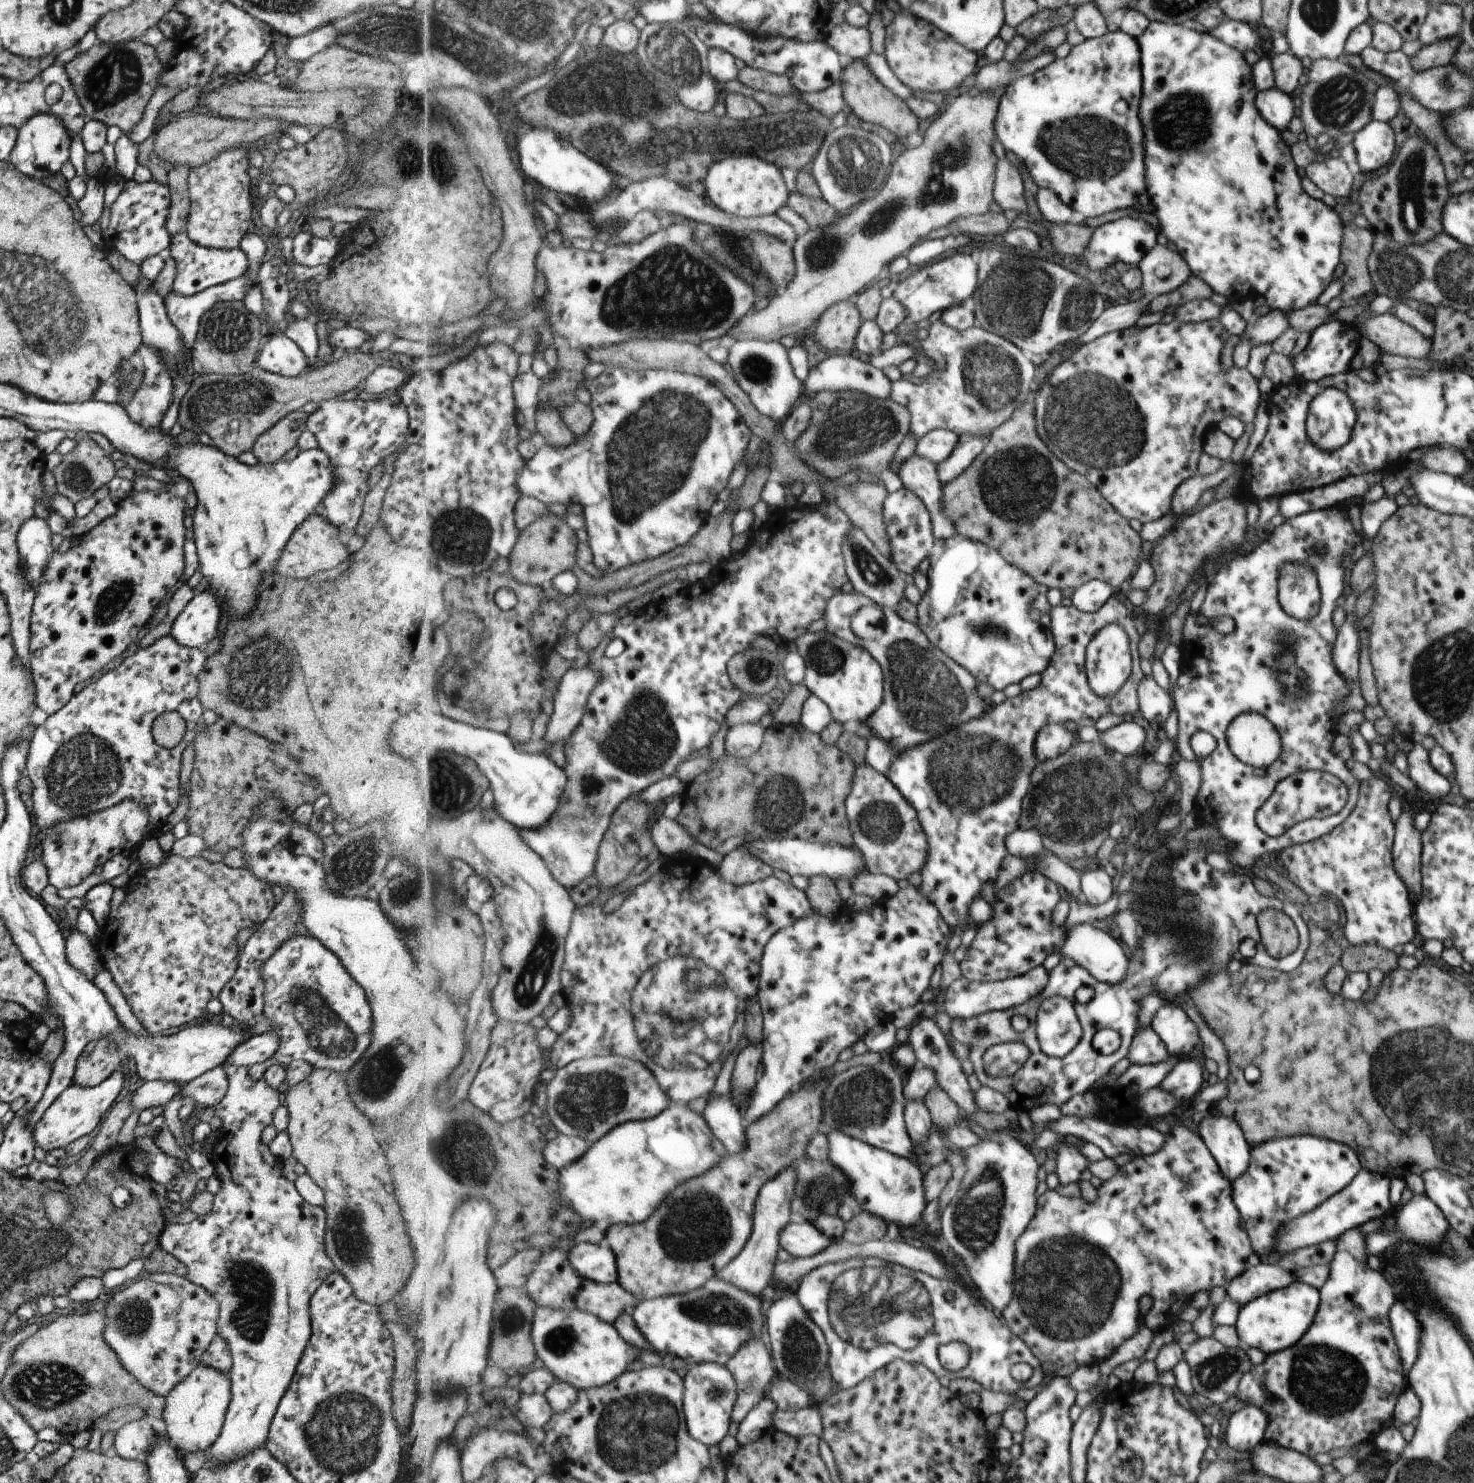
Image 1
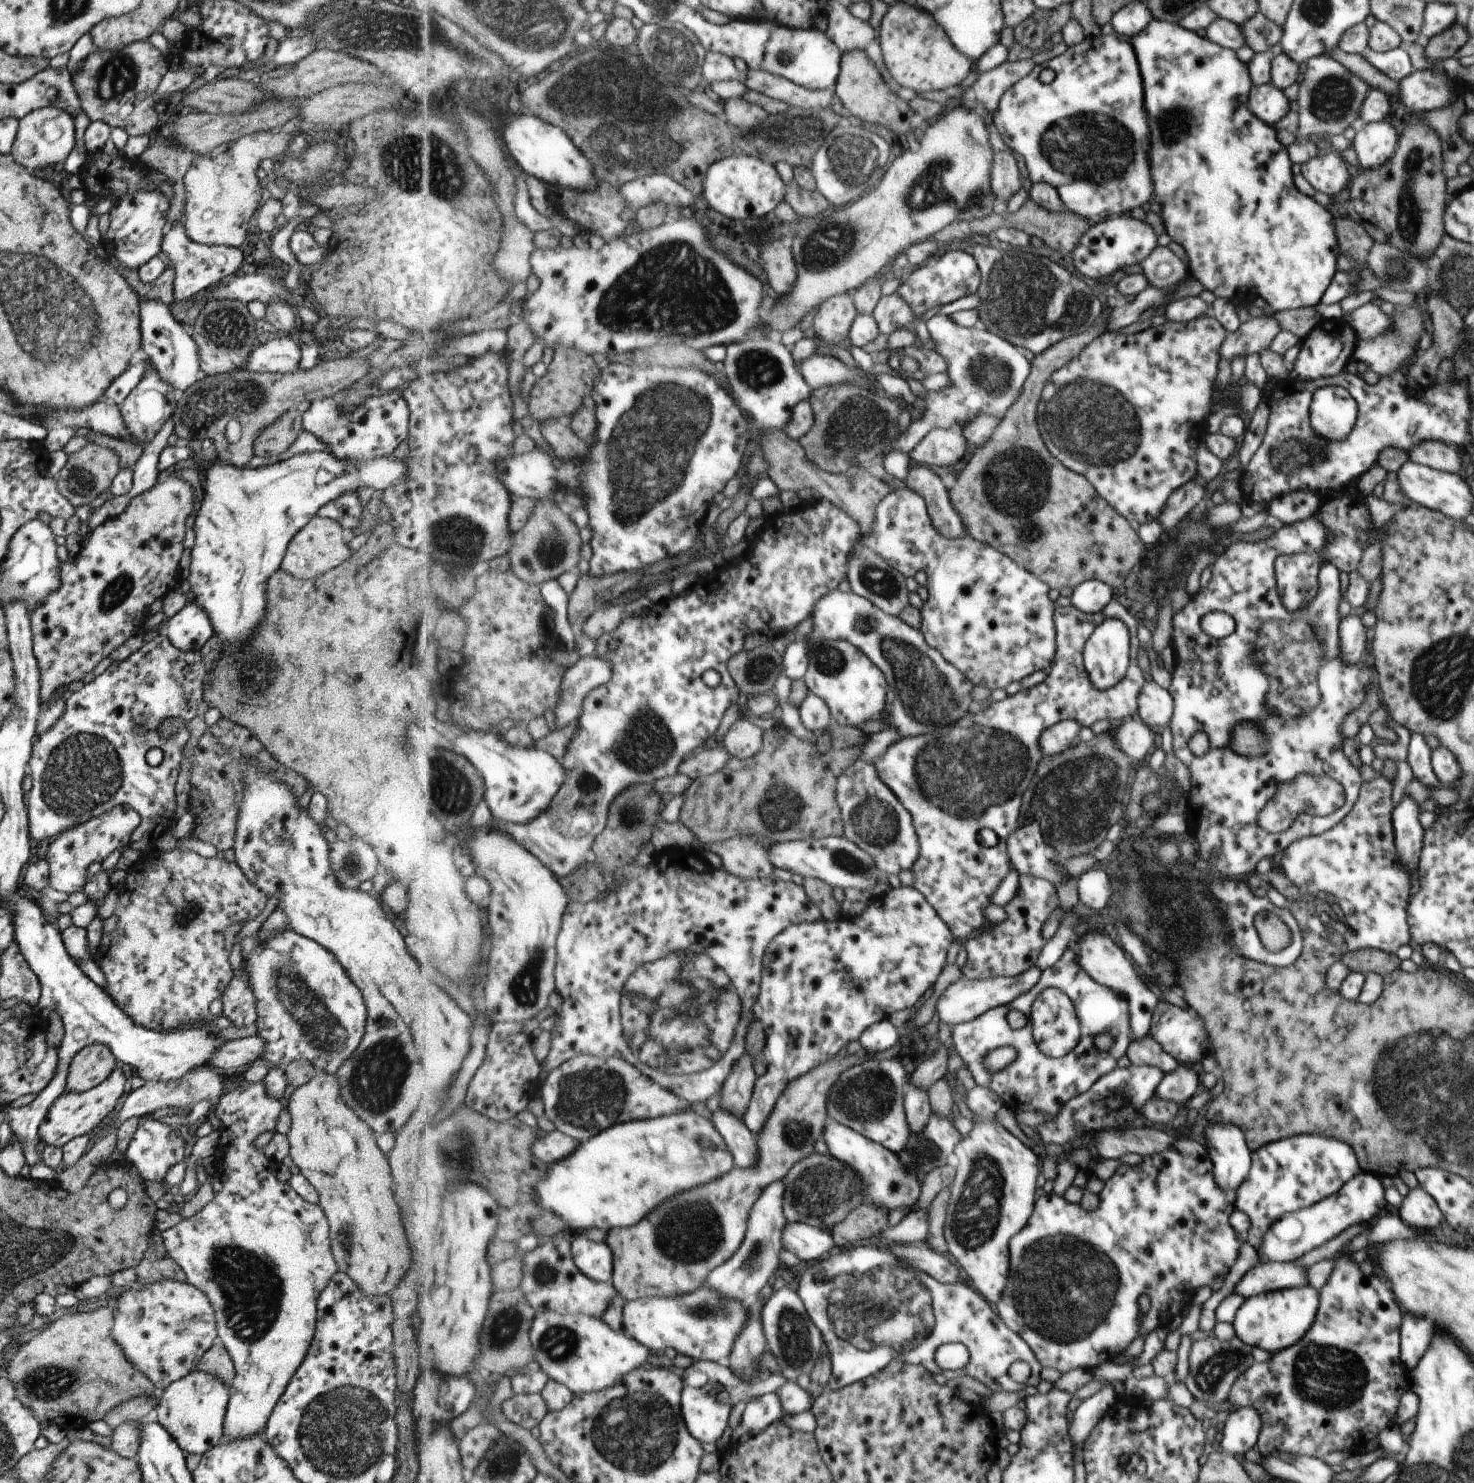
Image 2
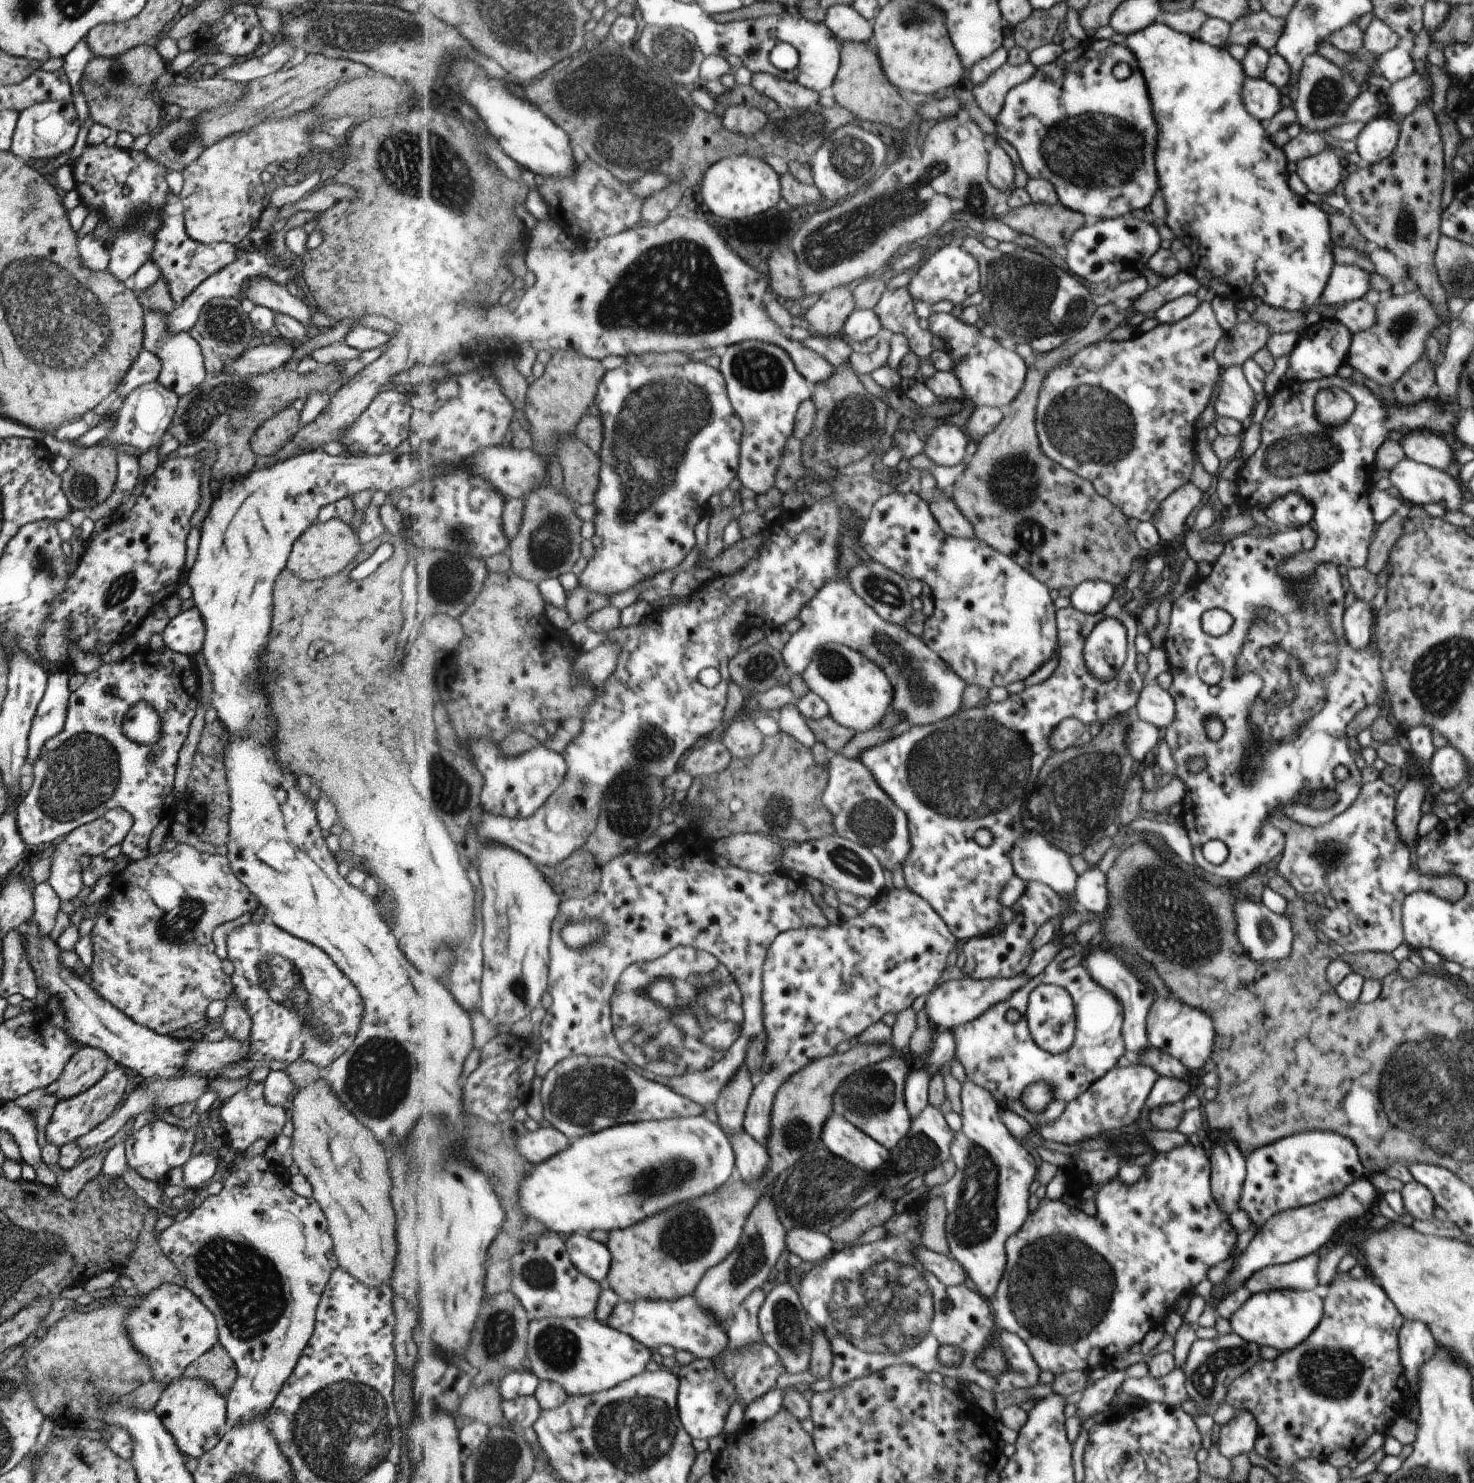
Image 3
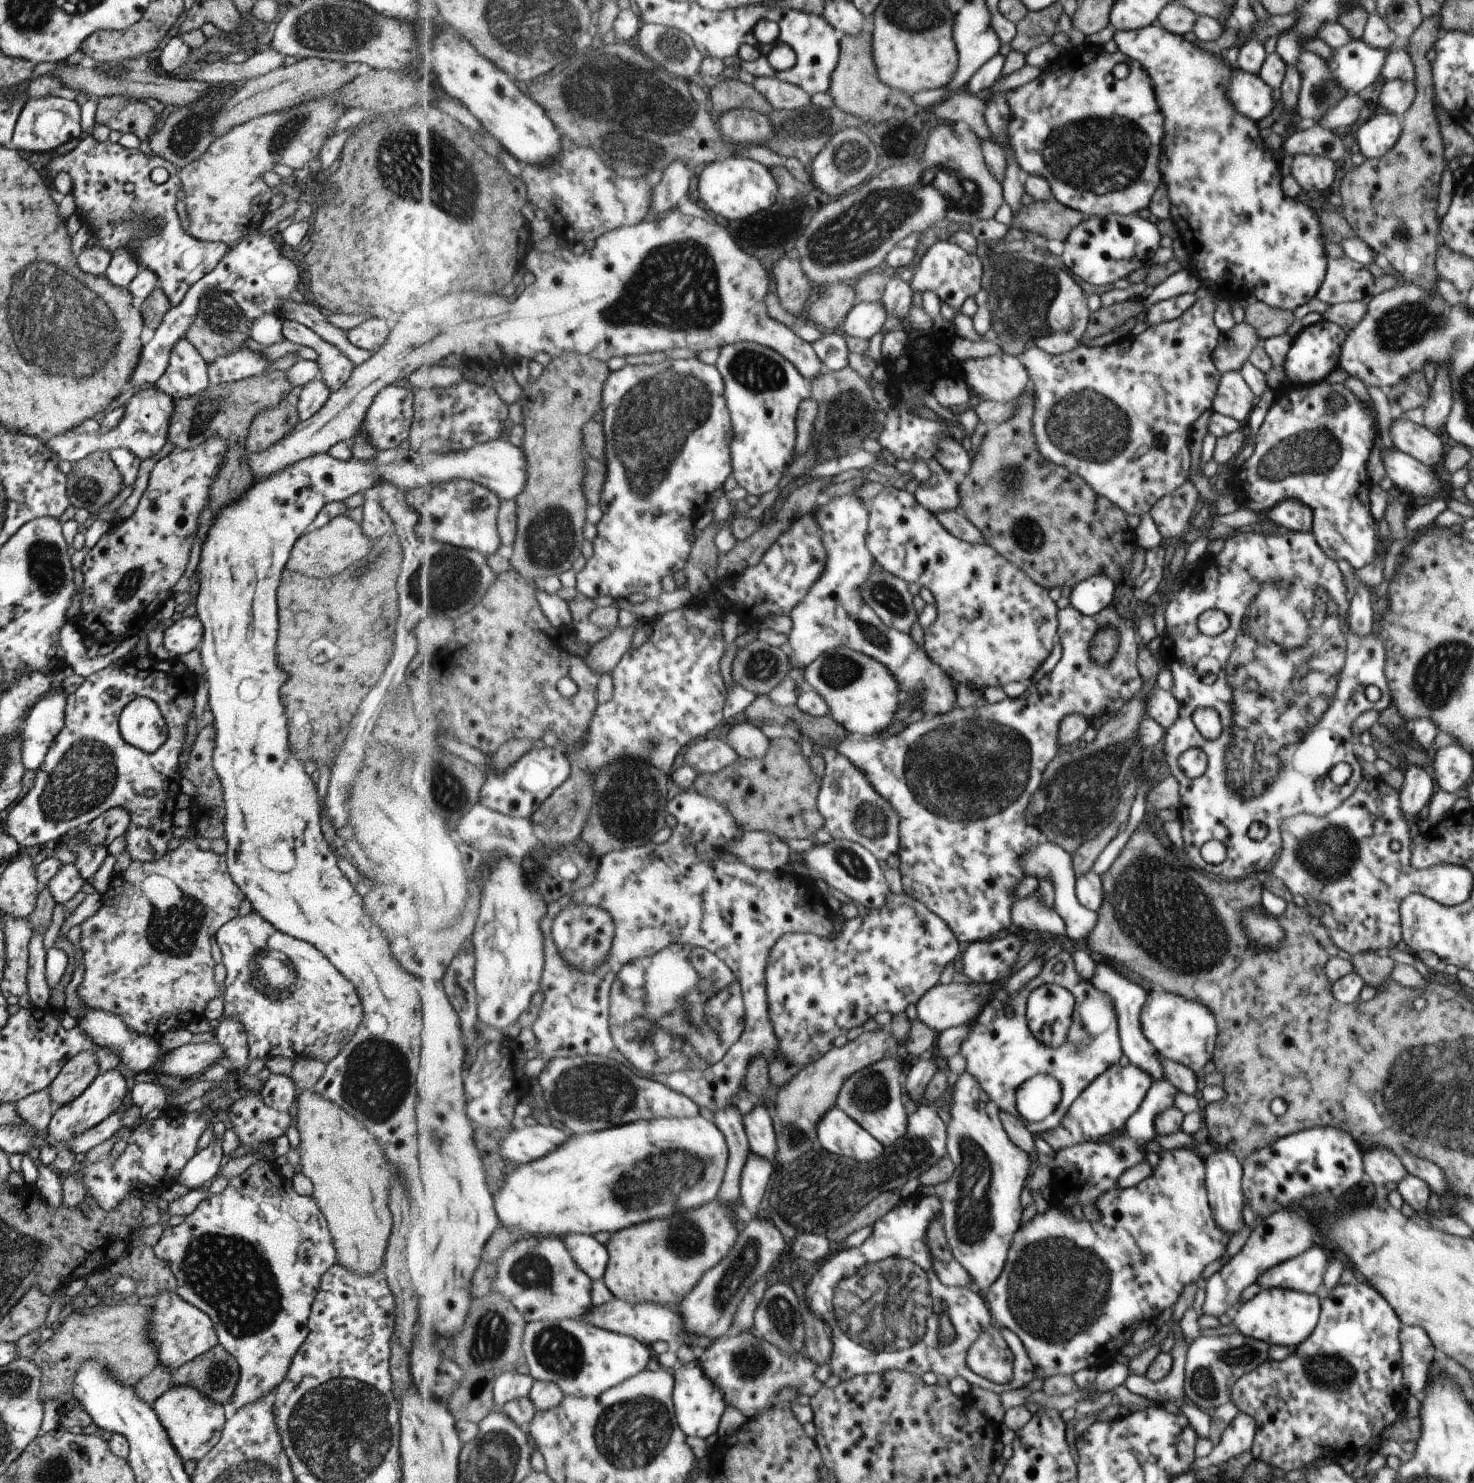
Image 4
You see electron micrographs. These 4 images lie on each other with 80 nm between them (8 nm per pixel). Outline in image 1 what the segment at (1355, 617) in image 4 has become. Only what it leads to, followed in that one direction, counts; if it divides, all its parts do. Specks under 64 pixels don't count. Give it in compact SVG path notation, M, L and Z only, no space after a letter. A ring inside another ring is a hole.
M1345 622L1338 629L1332 649L1332 662L1343 678L1354 686L1359 680L1359 638L1354 623Z

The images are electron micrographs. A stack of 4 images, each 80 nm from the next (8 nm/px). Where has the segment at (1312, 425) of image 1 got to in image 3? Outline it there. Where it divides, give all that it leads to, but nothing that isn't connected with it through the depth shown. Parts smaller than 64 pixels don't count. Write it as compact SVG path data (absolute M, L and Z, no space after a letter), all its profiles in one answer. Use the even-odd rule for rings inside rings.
M1340 387L1321 390L1316 396L1316 412L1326 427L1343 425L1355 408L1352 396Z

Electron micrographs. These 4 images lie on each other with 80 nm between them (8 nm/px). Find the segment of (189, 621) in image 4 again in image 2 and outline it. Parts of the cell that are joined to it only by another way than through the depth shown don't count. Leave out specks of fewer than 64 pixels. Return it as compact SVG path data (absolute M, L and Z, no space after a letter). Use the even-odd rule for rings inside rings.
M193 599L168 621L164 634L177 649L200 651L215 632L210 615Z

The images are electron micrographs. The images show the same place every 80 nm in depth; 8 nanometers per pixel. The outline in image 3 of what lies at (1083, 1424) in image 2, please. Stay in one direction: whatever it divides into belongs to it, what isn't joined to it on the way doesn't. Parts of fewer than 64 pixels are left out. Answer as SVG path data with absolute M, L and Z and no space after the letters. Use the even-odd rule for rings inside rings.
M1115 1370L1100 1380L1090 1382L1079 1403L1078 1416L1086 1420L1098 1412L1108 1413L1110 1402L1121 1391L1125 1377L1125 1371Z

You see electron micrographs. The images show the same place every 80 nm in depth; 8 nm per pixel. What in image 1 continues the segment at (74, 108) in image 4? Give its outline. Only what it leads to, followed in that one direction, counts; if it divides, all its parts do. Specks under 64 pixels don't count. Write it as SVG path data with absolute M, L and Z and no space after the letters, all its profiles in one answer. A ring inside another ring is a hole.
M47 114L34 115L19 128L9 161L22 174L41 181L56 174L64 163L68 162L71 142L72 139L58 117Z

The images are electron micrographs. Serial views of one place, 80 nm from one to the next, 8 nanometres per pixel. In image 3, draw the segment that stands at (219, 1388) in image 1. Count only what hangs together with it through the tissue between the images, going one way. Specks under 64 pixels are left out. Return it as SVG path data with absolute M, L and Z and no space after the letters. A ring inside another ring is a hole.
M180 1377L166 1385L153 1410L186 1457L201 1457L206 1451L212 1450L229 1427L226 1422L226 1396L200 1377Z

